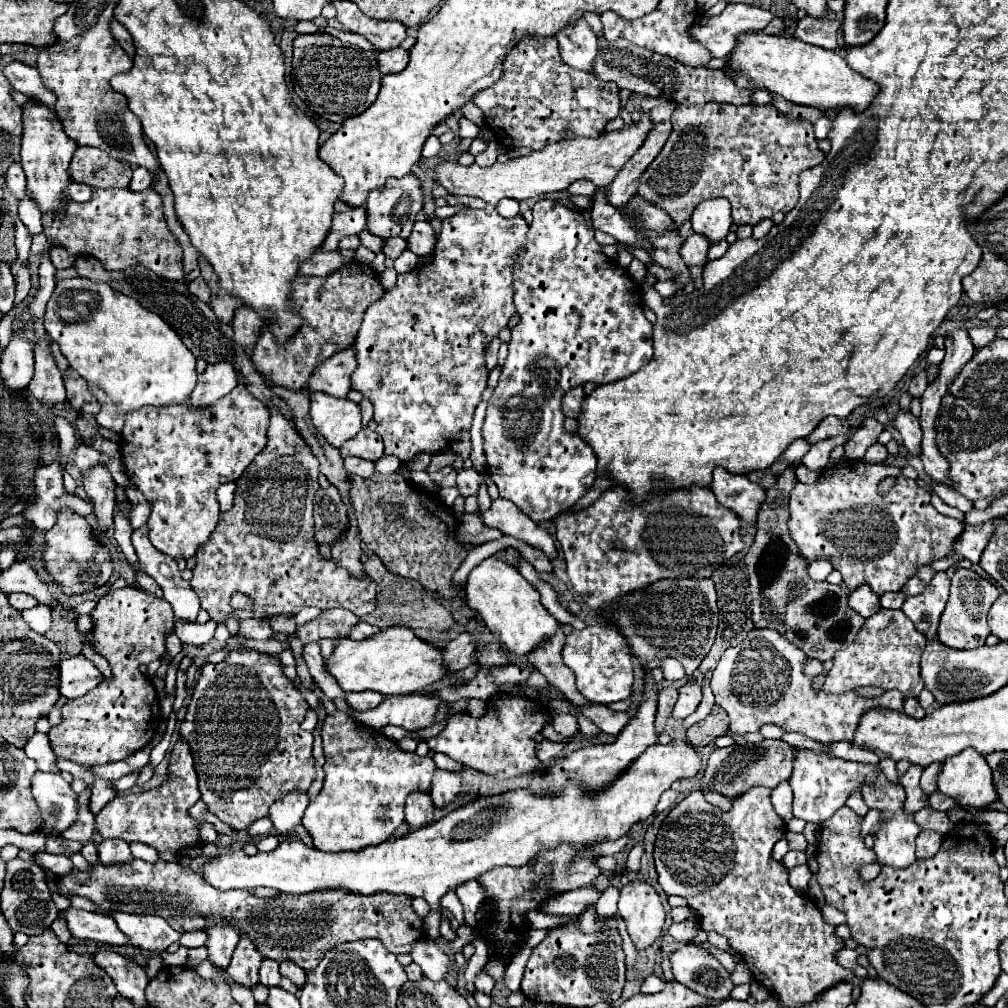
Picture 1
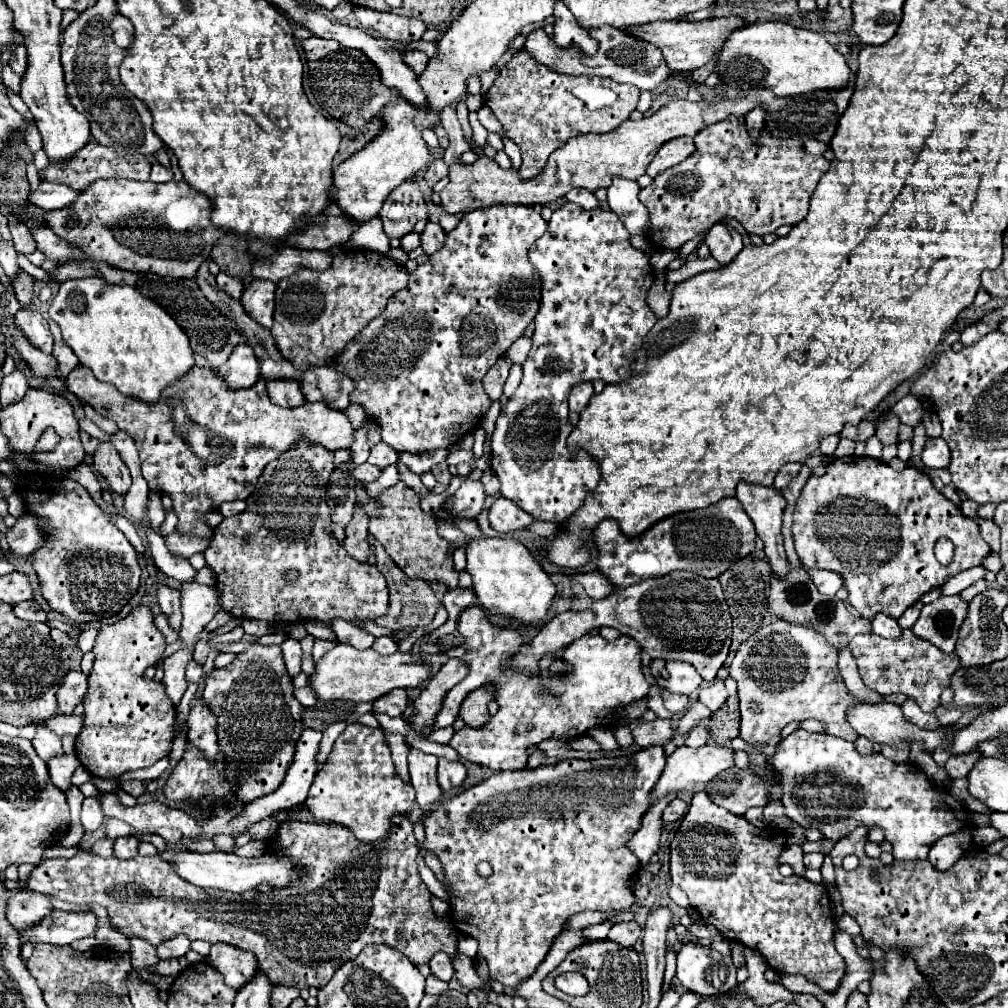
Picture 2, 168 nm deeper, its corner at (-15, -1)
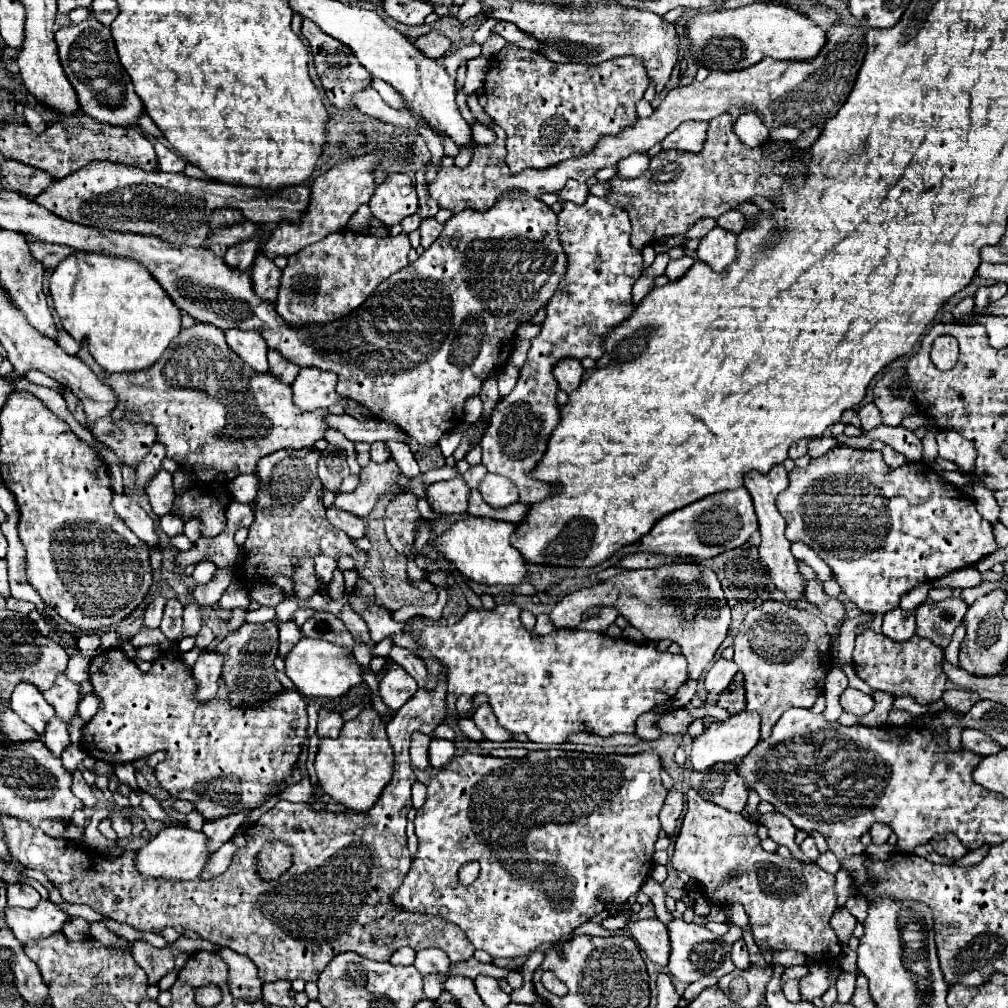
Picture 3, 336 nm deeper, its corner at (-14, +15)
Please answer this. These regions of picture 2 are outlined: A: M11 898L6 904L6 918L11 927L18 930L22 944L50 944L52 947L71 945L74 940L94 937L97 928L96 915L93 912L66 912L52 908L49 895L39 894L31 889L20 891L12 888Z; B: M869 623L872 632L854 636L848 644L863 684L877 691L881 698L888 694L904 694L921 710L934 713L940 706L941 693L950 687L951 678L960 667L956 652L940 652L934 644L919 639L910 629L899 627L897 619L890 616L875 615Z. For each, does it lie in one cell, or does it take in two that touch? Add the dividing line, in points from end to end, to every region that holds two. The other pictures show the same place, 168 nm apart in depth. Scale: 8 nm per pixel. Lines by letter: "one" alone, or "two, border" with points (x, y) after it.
A: two, border (53, 909), (29, 927), (21, 928), (18, 931)
B: two, border (902, 629), (900, 636), (894, 639), (884, 638), (872, 632)

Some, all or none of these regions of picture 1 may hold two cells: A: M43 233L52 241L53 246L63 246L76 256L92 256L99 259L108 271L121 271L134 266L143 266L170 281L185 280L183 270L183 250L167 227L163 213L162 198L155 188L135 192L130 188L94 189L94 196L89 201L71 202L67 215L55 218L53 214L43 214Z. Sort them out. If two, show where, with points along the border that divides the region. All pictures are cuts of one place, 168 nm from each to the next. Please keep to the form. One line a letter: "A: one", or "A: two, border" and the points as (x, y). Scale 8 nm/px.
A: one

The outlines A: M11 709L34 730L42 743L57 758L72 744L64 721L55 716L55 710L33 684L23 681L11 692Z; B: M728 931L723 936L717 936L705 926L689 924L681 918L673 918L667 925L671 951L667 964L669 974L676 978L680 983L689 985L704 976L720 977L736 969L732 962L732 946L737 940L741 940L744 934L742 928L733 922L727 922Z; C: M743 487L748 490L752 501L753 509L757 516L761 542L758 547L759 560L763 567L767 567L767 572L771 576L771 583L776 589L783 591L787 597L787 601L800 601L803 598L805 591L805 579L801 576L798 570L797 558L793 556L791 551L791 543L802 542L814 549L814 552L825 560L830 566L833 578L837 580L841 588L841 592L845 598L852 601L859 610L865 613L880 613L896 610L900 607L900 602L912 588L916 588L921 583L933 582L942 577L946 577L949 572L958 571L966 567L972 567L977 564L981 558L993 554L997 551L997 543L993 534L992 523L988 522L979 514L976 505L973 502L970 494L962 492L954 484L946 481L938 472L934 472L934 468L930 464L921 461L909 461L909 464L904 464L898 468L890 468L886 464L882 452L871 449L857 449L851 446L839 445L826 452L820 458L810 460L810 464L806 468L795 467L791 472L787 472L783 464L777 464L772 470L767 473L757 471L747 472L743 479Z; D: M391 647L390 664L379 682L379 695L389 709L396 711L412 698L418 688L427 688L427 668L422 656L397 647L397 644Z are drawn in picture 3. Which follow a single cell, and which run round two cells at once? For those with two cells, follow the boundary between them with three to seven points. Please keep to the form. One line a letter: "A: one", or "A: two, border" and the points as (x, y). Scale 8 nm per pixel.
A: two, border (54, 716), (45, 725), (40, 738)
B: one
C: two, border (788, 473), (787, 485), (775, 498), (775, 506), (783, 518), (784, 534), (790, 543)
D: two, border (390, 662), (399, 663), (419, 687)

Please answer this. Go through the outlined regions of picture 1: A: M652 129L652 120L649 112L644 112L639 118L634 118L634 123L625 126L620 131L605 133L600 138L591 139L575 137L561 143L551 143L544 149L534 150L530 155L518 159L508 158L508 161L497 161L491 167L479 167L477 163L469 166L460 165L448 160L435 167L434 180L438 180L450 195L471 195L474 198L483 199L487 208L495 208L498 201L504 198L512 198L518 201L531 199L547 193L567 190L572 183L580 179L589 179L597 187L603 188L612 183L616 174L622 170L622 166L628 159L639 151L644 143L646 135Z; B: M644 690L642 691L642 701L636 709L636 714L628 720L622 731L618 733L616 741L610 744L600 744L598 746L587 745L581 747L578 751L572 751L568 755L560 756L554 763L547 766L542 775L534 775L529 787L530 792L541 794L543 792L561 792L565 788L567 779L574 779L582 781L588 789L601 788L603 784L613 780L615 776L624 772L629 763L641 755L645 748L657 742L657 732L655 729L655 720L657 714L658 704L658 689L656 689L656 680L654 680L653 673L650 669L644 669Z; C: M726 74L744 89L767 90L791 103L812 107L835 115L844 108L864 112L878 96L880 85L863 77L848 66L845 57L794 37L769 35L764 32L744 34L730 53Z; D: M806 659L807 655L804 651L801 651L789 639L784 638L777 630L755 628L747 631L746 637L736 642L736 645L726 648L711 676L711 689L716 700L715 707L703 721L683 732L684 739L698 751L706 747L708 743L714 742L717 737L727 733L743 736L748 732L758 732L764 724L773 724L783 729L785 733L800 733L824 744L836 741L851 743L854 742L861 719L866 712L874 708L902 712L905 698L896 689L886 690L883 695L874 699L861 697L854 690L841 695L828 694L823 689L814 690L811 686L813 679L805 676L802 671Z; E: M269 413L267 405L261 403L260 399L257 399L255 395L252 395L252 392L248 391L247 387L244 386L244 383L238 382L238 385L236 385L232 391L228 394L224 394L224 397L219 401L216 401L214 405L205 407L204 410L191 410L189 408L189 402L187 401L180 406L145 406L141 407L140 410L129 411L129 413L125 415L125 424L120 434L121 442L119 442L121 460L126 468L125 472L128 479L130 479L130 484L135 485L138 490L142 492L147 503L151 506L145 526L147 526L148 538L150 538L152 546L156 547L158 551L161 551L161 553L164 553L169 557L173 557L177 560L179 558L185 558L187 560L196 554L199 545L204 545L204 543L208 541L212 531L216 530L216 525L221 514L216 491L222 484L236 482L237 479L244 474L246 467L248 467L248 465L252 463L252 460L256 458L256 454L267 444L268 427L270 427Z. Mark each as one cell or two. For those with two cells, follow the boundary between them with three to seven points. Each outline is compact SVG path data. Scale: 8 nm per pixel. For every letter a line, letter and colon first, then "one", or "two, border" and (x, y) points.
A: one
B: one
C: one
D: two, border (716, 705), (727, 714), (729, 732)
E: one

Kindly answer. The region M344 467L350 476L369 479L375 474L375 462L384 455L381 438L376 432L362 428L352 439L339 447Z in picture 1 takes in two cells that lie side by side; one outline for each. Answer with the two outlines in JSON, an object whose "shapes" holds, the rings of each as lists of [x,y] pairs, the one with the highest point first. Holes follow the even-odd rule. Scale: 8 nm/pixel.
{"shapes":[[[[362,428],[352,439],[348,439],[339,447],[339,451],[343,458],[355,456],[373,462],[385,454],[381,438],[368,428]]],[[[355,456],[344,458],[344,467],[350,476],[361,477],[361,479],[369,479],[375,474],[375,462]]]]}

